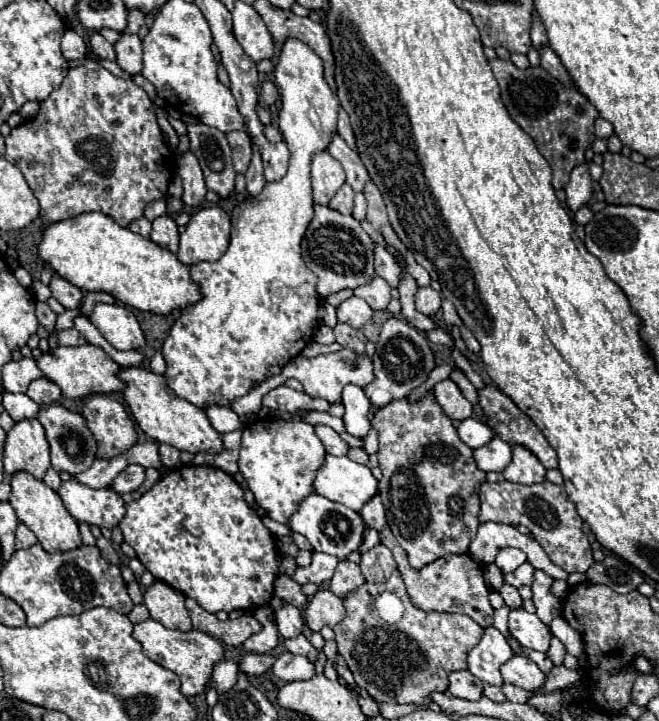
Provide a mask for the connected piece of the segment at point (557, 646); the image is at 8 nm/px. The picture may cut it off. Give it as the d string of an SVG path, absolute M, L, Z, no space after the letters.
M557 637L551 639L551 645L549 645L549 649L547 649L547 657L553 661L553 665L563 665L565 647L563 647L563 643L561 643Z

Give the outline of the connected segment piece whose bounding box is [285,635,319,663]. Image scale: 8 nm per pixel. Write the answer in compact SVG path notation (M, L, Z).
M299 635L295 639L287 639L285 641L285 647L287 651L291 651L293 655L303 655L307 657L311 663L315 663L319 659L319 651L305 639L305 635Z

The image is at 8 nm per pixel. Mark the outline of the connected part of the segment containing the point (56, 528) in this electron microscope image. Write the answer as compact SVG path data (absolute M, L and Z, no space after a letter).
M15 473L11 477L11 487L13 487L13 493L11 493L9 503L13 505L19 521L23 525L27 525L37 535L39 543L43 545L43 549L47 553L51 553L51 551L69 551L69 549L81 547L83 541L81 541L79 525L69 515L69 511L63 507L61 497L51 487L47 487L43 481L35 479L29 473Z

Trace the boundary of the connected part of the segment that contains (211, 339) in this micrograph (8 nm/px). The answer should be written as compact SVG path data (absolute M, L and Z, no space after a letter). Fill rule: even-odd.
M287 39L287 41L285 41L285 45L283 45L283 49L281 49L281 55L279 55L279 61L277 61L277 67L275 67L275 83L277 83L279 93L281 93L279 129L281 129L283 139L287 141L289 151L291 151L289 171L285 173L285 177L283 177L281 181L267 183L265 189L263 189L257 197L247 197L245 201L241 201L241 203L231 211L231 241L229 241L227 253L225 253L219 261L215 261L215 263L197 263L197 265L191 267L191 277L193 277L195 283L201 285L203 299L201 299L199 303L195 303L195 305L191 305L191 307L187 307L187 309L181 311L179 319L177 319L175 325L171 327L167 339L165 339L163 347L161 347L161 353L163 353L165 363L167 363L165 381L167 381L169 389L171 389L177 397L181 397L181 399L185 399L185 401L189 401L189 403L193 403L193 405L197 405L197 407L201 407L201 409L211 407L211 405L229 407L233 399L247 395L257 383L265 381L265 379L271 377L271 375L277 375L277 373L283 369L283 365L287 365L293 357L297 357L297 355L303 351L303 347L311 341L313 331L315 331L317 325L319 325L317 309L319 309L319 305L321 305L321 297L319 297L319 293L315 291L317 275L315 275L311 269L307 269L307 265L305 265L303 259L301 259L301 239L303 239L303 235L305 235L305 231L307 231L307 225L309 225L311 219L313 219L311 159L313 159L313 153L325 151L325 149L329 147L329 141L331 141L333 133L337 133L337 109L339 109L339 101L337 101L337 95L331 91L331 87L329 87L329 85L325 83L325 79L323 79L323 61L321 61L305 43L301 43L299 39Z

